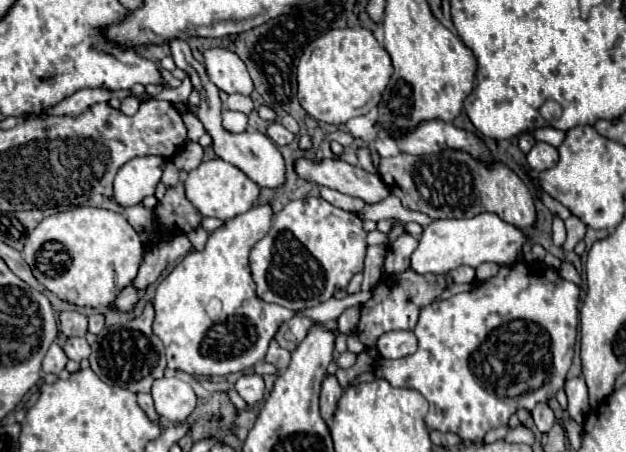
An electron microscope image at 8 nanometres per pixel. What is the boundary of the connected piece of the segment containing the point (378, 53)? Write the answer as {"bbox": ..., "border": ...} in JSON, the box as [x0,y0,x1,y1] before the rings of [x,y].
{"bbox":[297,29,393,125],"border":[[[331,29],[317,37],[311,47],[309,59],[297,65],[297,99],[313,119],[343,125],[351,117],[365,115],[379,103],[393,67],[389,53],[369,29]]]}

